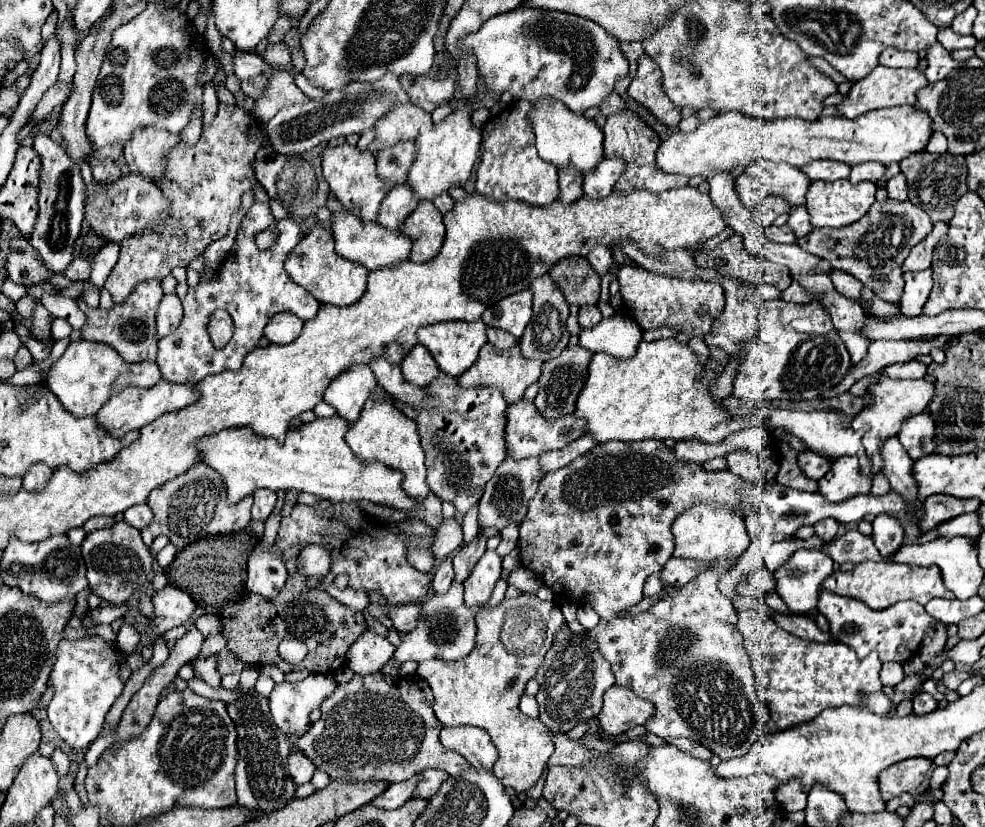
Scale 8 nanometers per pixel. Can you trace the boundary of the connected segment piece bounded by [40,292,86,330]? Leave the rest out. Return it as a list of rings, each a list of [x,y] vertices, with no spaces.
[[[60,292],[44,293],[40,302],[46,306],[46,310],[54,318],[64,318],[72,324],[74,330],[80,330],[86,324],[84,312],[78,308],[78,302],[74,298],[66,297]]]

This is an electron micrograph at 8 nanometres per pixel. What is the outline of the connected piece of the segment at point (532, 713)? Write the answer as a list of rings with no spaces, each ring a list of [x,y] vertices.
[[[524,694],[522,700],[520,700],[520,710],[522,710],[526,716],[530,716],[530,718],[538,718],[538,704],[536,704],[536,698]]]

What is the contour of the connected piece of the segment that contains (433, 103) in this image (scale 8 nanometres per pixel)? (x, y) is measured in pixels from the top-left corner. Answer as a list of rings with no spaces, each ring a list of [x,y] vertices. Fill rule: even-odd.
[[[402,76],[400,84],[408,94],[410,102],[432,112],[438,104],[448,102],[454,94],[454,80],[434,80],[430,76]]]

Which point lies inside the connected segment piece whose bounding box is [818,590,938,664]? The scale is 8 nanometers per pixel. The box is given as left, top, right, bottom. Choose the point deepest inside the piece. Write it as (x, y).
(896, 633)

